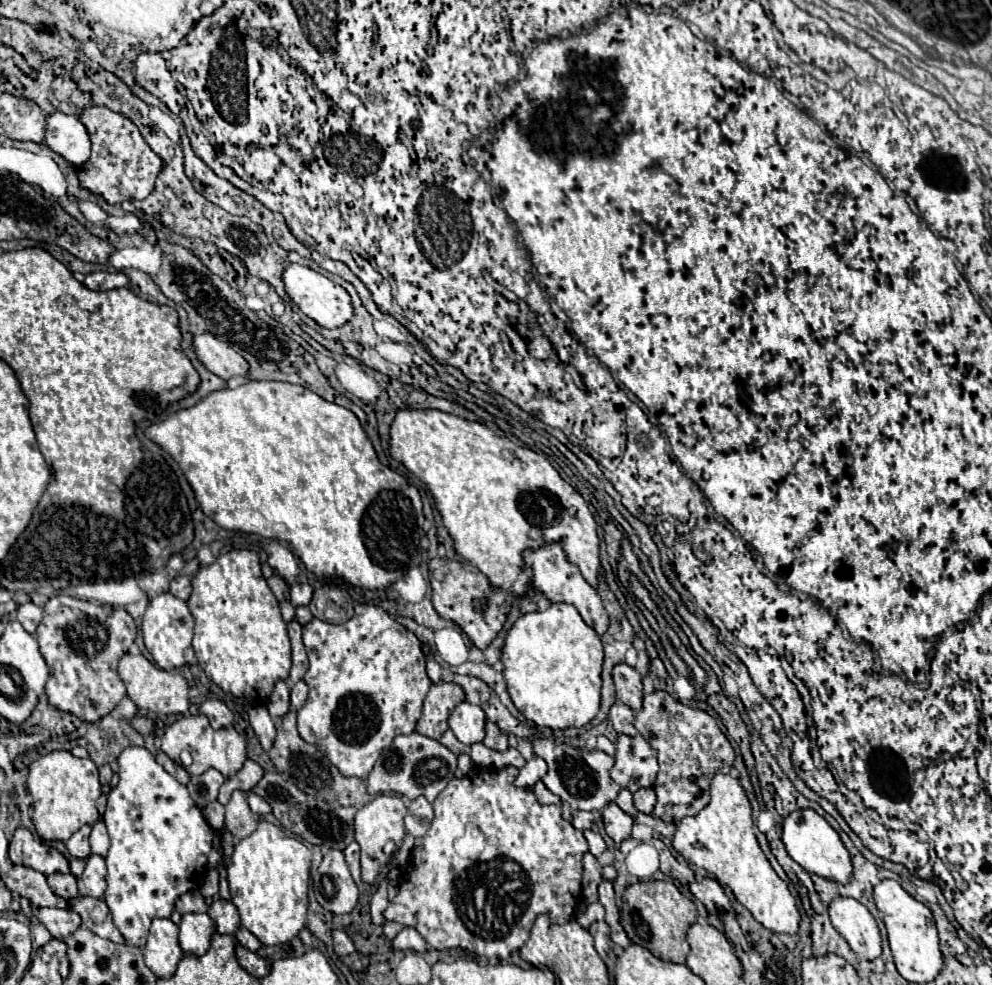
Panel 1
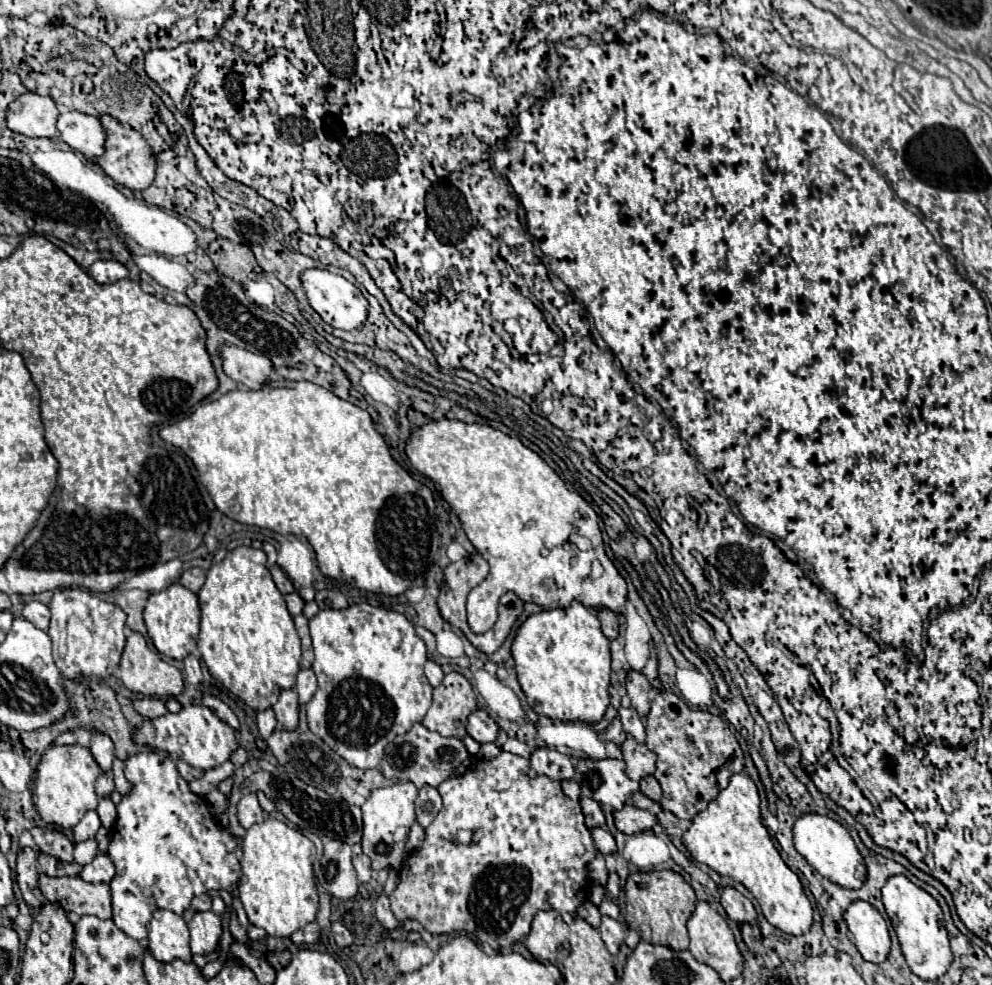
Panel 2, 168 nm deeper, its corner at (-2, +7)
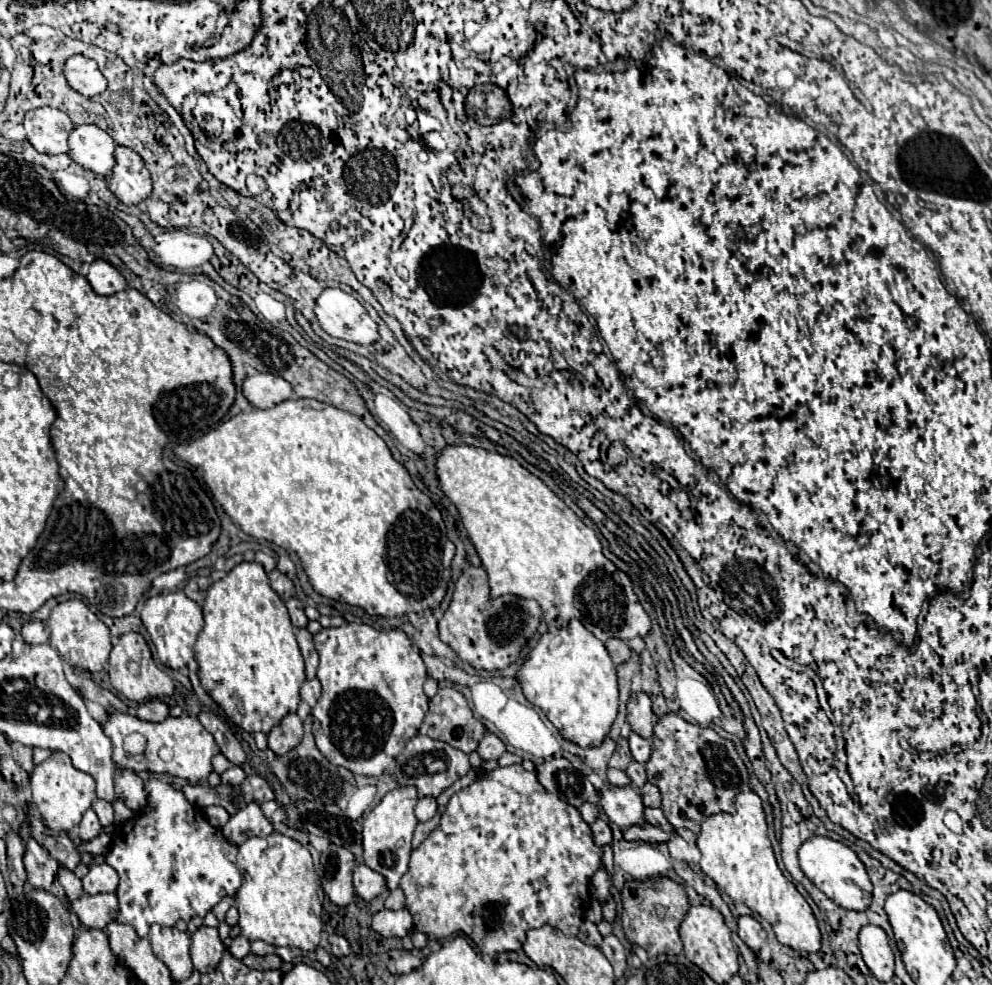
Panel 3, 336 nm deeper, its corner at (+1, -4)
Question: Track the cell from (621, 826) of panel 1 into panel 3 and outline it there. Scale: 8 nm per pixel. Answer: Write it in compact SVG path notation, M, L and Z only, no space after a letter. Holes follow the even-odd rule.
M643 823L643 825L635 825L635 827L629 827L623 831L623 837L627 841L647 841L647 843L667 843L671 833L659 829L659 827L653 827L649 823Z

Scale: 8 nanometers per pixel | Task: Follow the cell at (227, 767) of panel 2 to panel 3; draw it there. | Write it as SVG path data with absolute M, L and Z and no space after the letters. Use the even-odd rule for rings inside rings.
M233 765L225 773L221 773L221 783L223 785L241 785L245 777L247 777L245 771L239 765Z

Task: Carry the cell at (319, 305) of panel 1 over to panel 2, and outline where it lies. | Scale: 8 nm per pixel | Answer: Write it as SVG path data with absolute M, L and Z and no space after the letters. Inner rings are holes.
M308 268L308 270L302 272L300 282L302 282L302 290L304 290L306 298L308 298L308 304L332 328L354 330L354 328L358 328L366 320L368 300L364 298L364 294L360 292L360 288L354 286L354 284L350 284L346 278L342 278L338 274L332 274L328 270L322 270L322 268Z

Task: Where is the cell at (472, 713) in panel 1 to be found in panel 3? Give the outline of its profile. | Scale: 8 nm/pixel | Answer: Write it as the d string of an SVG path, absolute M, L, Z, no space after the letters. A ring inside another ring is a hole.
M487 731L487 735L481 739L481 743L479 743L479 749L477 749L477 753L481 755L481 759L485 759L485 761L497 761L501 755L503 755L503 751L505 751L505 745L503 745L503 741L495 735L495 733L489 733Z

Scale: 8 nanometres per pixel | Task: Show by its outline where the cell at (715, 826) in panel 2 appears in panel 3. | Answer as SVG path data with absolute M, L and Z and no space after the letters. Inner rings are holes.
M741 791L735 799L735 815L717 813L703 821L697 847L701 851L701 869L735 903L745 903L753 913L771 923L779 943L817 953L821 949L821 931L807 899L777 867L771 841L767 837L767 819L761 799L753 791Z

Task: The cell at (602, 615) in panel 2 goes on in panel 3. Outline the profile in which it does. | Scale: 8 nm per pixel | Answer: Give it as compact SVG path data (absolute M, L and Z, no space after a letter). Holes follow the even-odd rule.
M609 639L609 641L605 643L605 647L607 647L611 659L615 661L615 665L621 665L621 663L629 661L629 657L631 657L629 645L627 645L625 641L621 641L621 639Z

